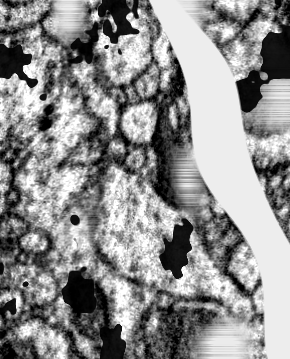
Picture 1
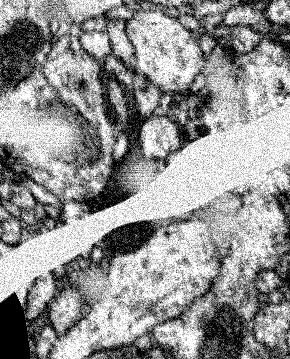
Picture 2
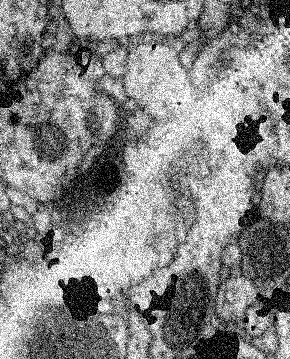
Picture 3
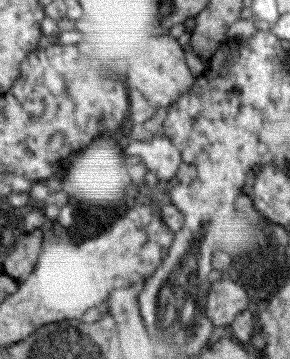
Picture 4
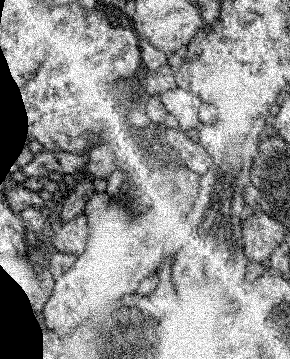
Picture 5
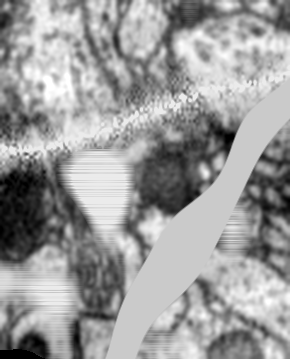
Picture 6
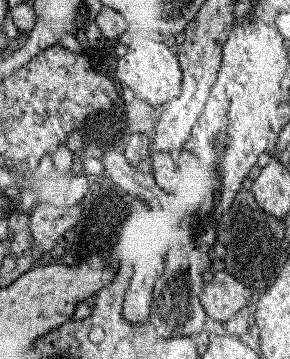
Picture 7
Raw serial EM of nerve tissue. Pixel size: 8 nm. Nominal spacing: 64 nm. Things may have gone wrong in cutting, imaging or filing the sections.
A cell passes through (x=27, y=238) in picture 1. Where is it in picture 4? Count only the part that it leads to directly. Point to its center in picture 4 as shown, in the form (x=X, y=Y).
(x=221, y=261)

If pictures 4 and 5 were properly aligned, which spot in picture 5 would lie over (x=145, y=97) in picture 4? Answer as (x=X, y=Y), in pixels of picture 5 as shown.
(x=158, y=44)

